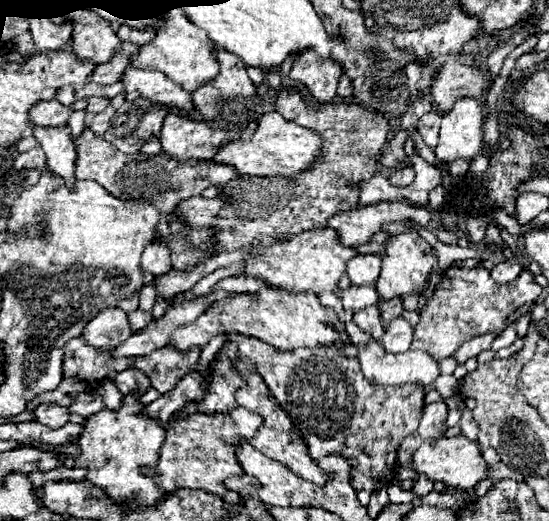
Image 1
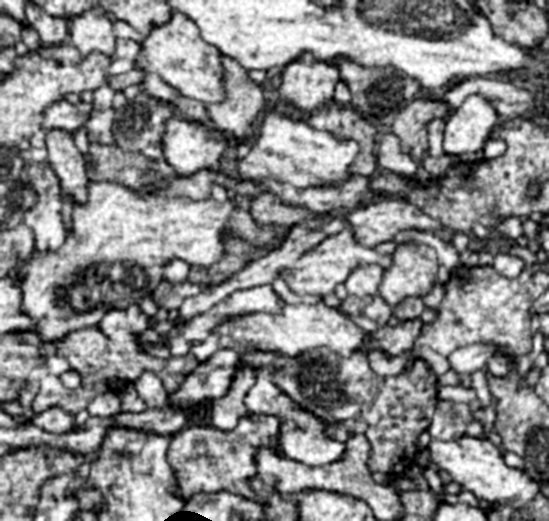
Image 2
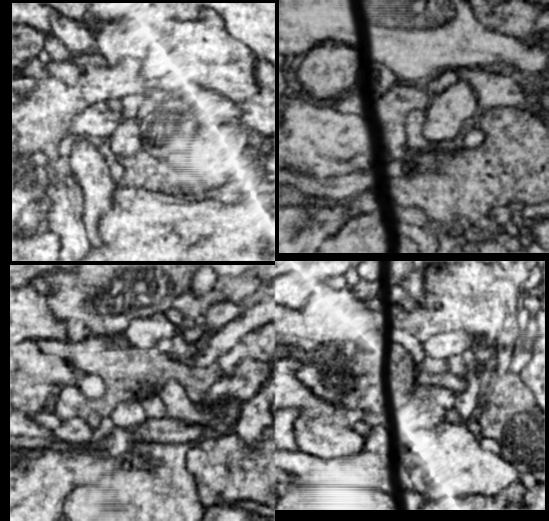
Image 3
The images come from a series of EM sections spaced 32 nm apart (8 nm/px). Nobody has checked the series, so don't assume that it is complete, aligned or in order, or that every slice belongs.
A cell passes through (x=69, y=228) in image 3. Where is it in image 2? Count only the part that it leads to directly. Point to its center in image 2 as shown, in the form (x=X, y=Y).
(x=45, y=220)

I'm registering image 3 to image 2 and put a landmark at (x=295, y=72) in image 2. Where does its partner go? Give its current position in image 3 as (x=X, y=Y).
(x=315, y=56)

